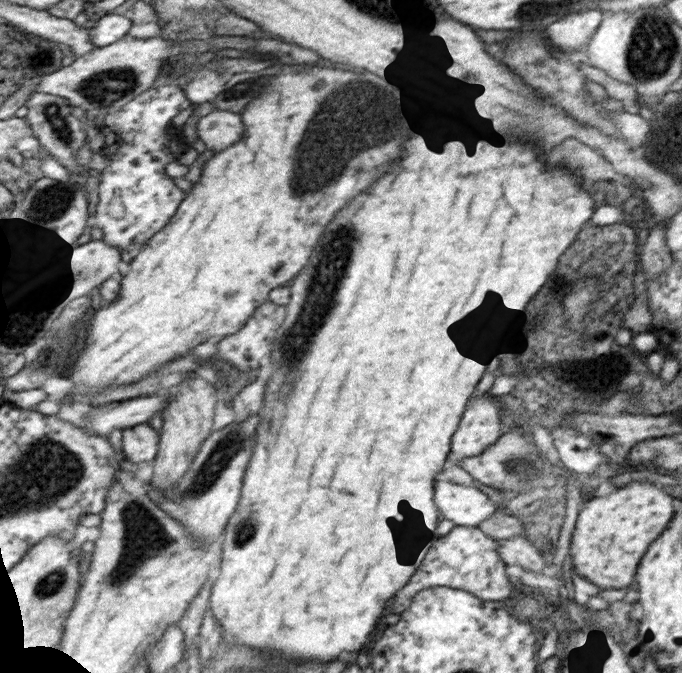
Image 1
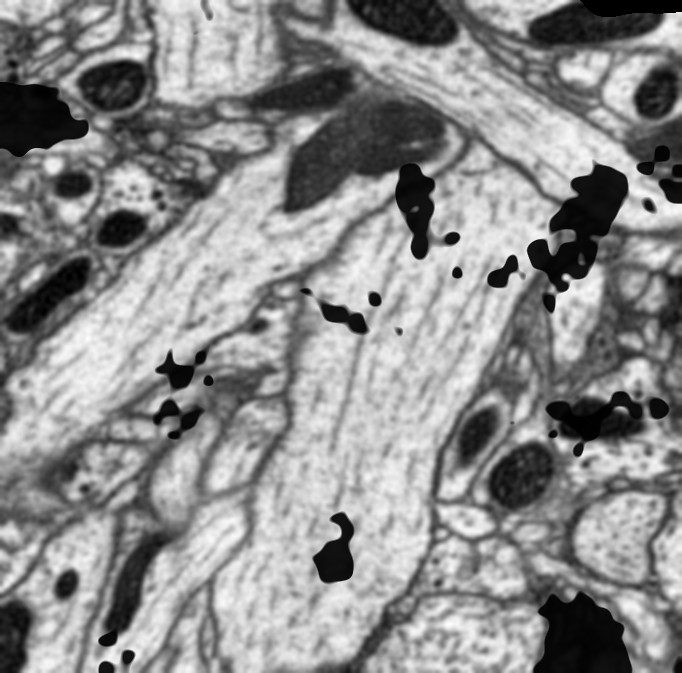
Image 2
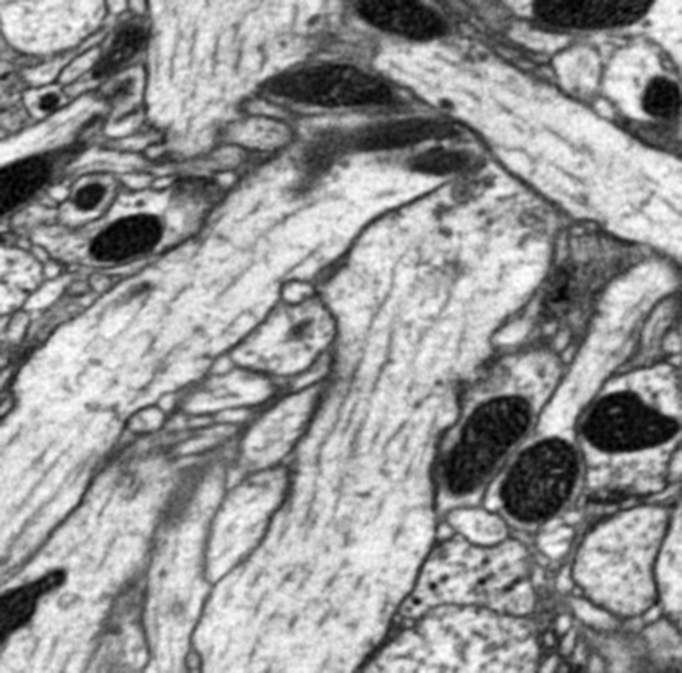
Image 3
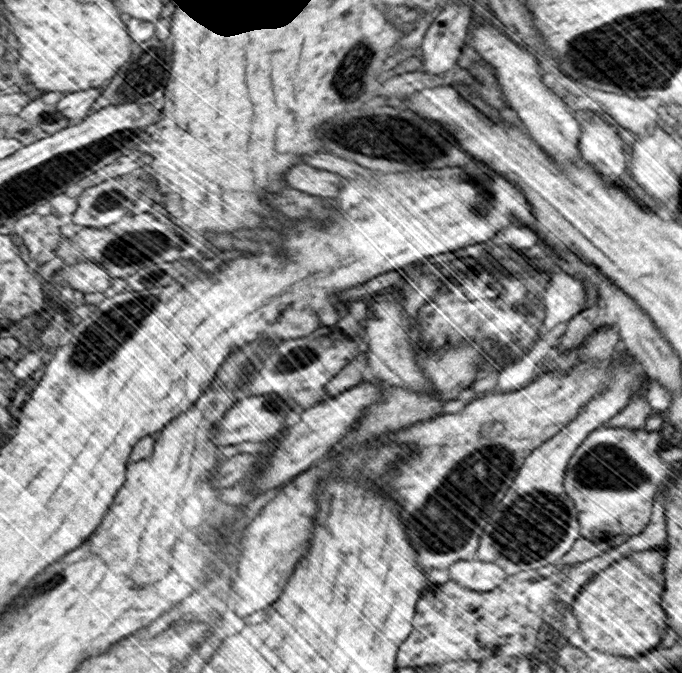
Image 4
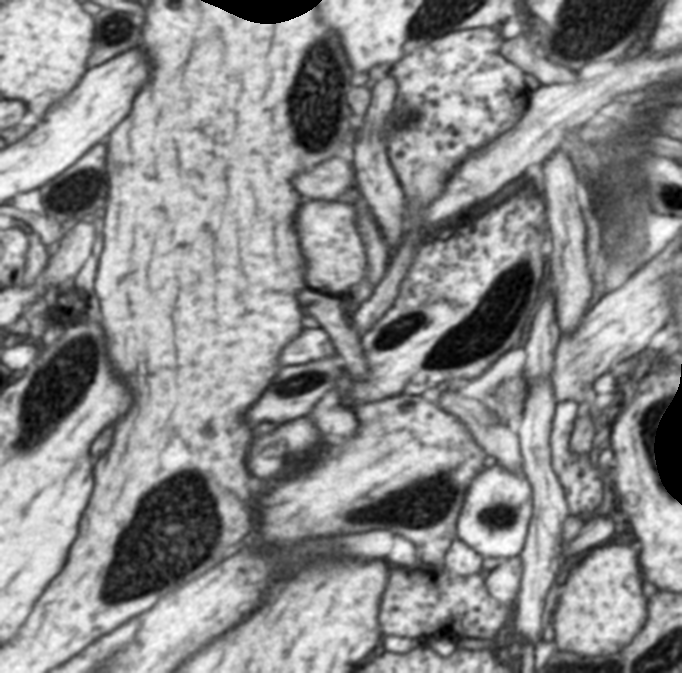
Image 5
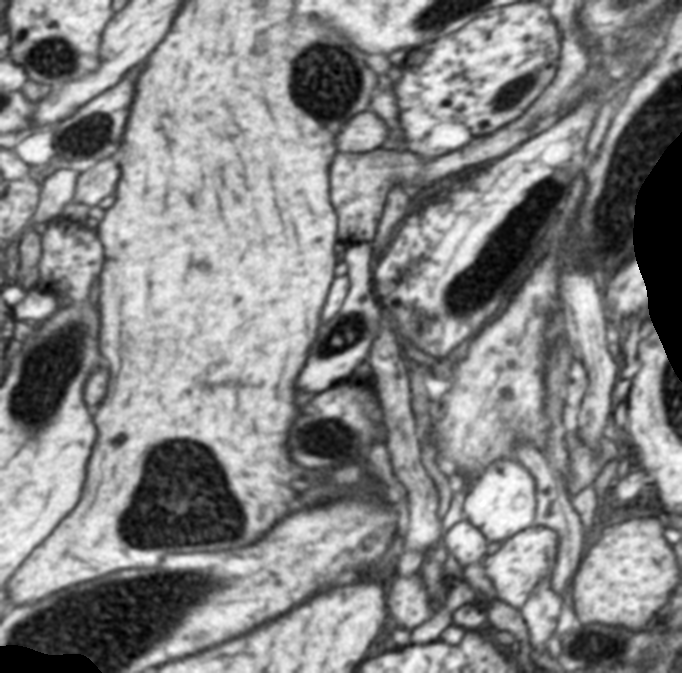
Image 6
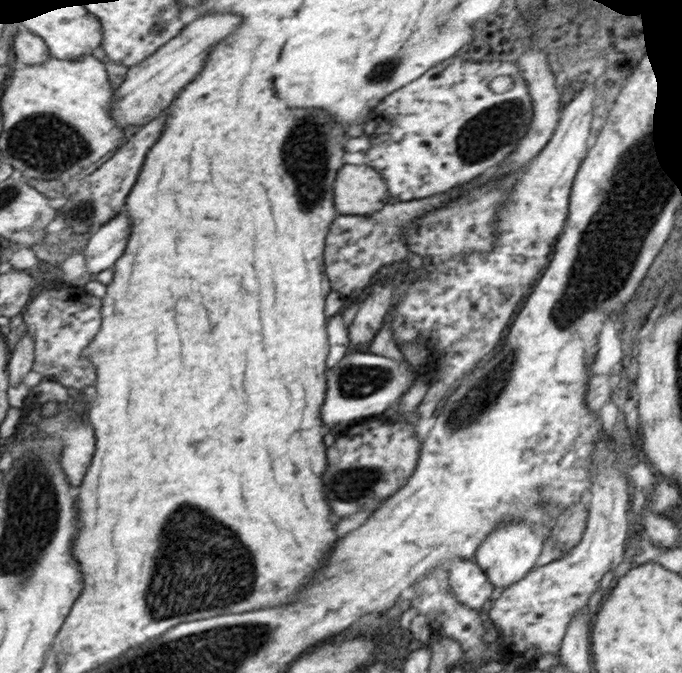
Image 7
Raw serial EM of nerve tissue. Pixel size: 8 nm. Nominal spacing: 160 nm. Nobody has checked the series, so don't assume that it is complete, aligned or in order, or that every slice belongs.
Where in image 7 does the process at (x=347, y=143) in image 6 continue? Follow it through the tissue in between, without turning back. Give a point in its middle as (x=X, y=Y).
(x=359, y=189)

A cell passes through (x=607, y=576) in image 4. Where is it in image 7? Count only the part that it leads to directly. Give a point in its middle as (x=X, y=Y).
(x=650, y=636)

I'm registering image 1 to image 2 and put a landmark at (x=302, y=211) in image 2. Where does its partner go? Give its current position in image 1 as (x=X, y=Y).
(x=300, y=213)

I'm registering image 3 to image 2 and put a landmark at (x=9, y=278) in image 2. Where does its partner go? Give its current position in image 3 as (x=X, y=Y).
(x=12, y=291)

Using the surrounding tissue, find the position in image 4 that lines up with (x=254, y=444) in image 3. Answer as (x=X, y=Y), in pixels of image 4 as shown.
(x=242, y=480)

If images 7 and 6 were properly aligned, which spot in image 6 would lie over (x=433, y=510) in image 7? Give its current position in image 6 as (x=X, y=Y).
(x=438, y=473)

